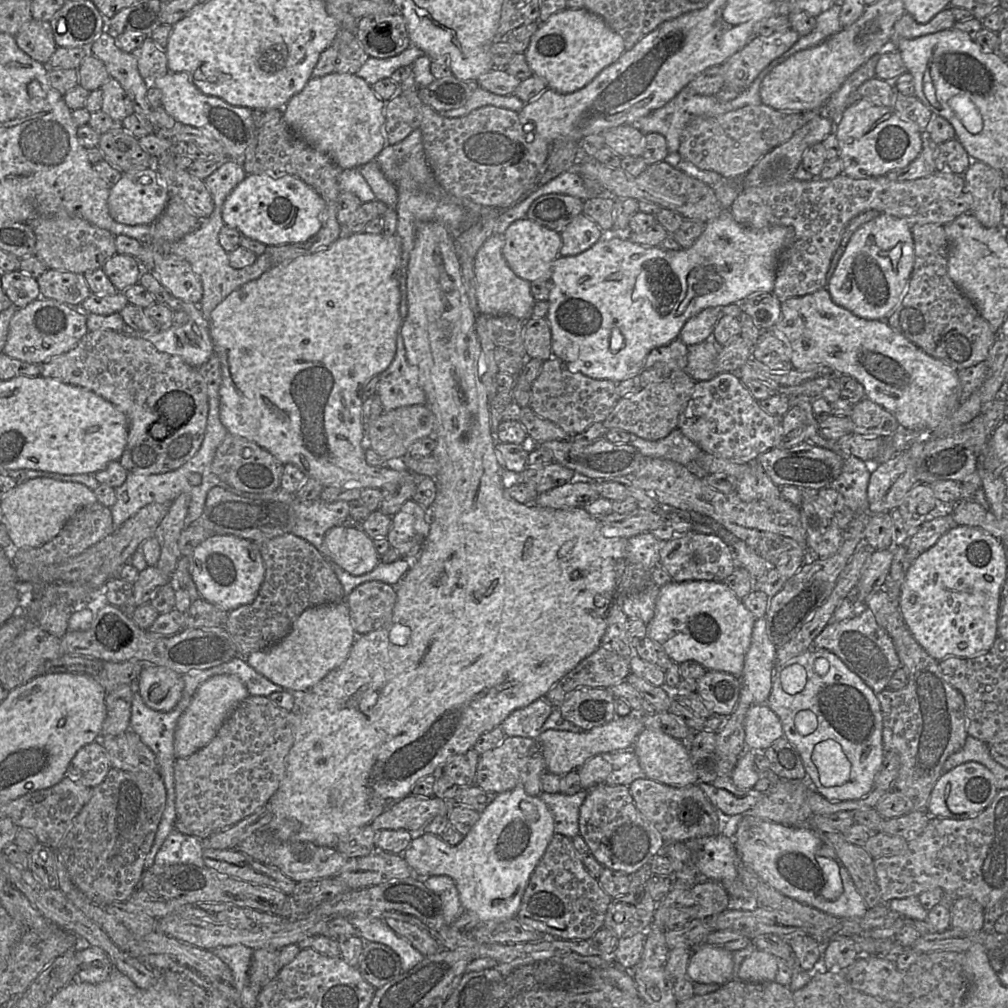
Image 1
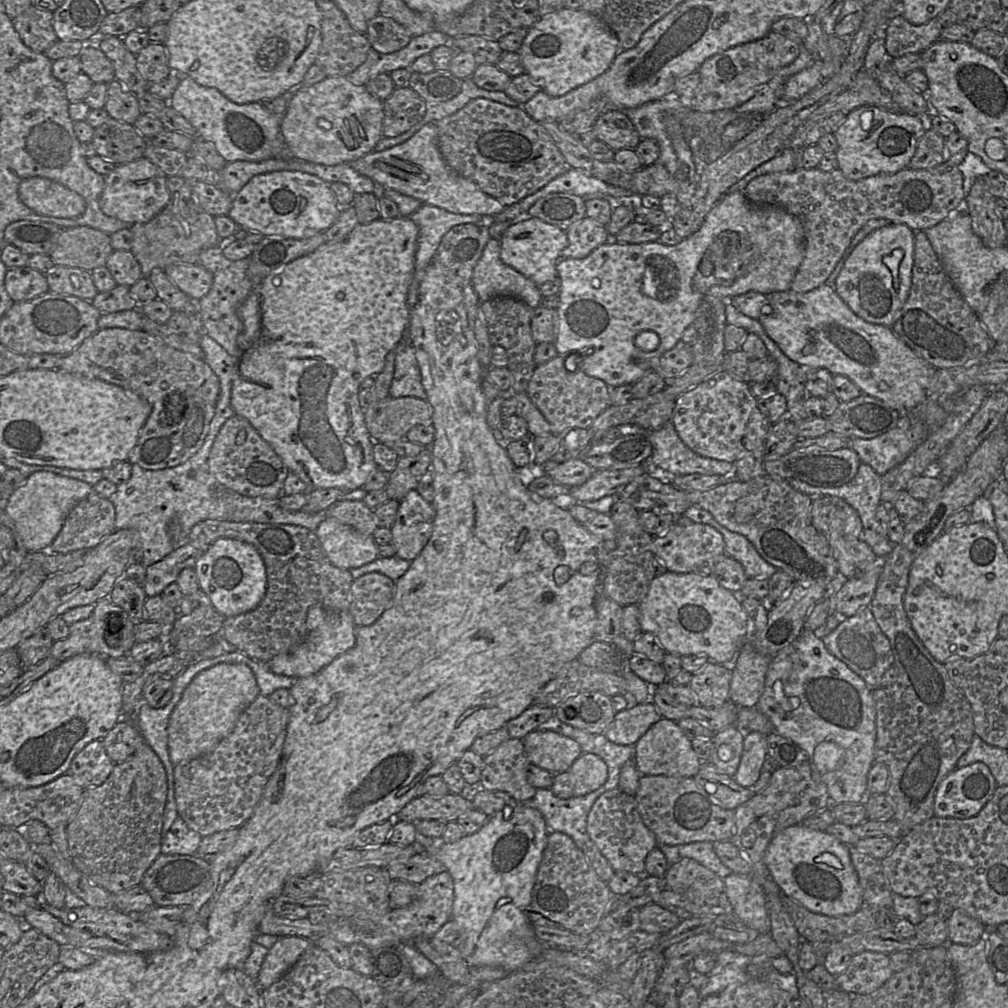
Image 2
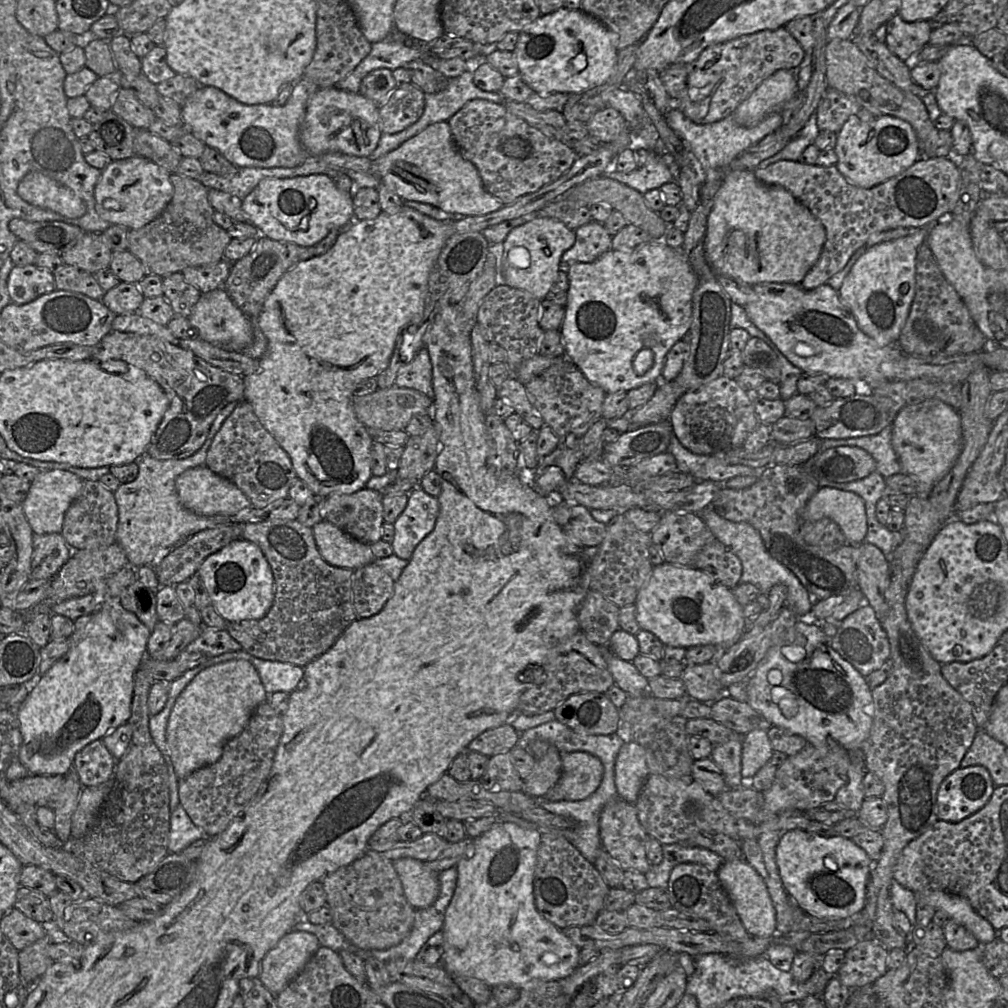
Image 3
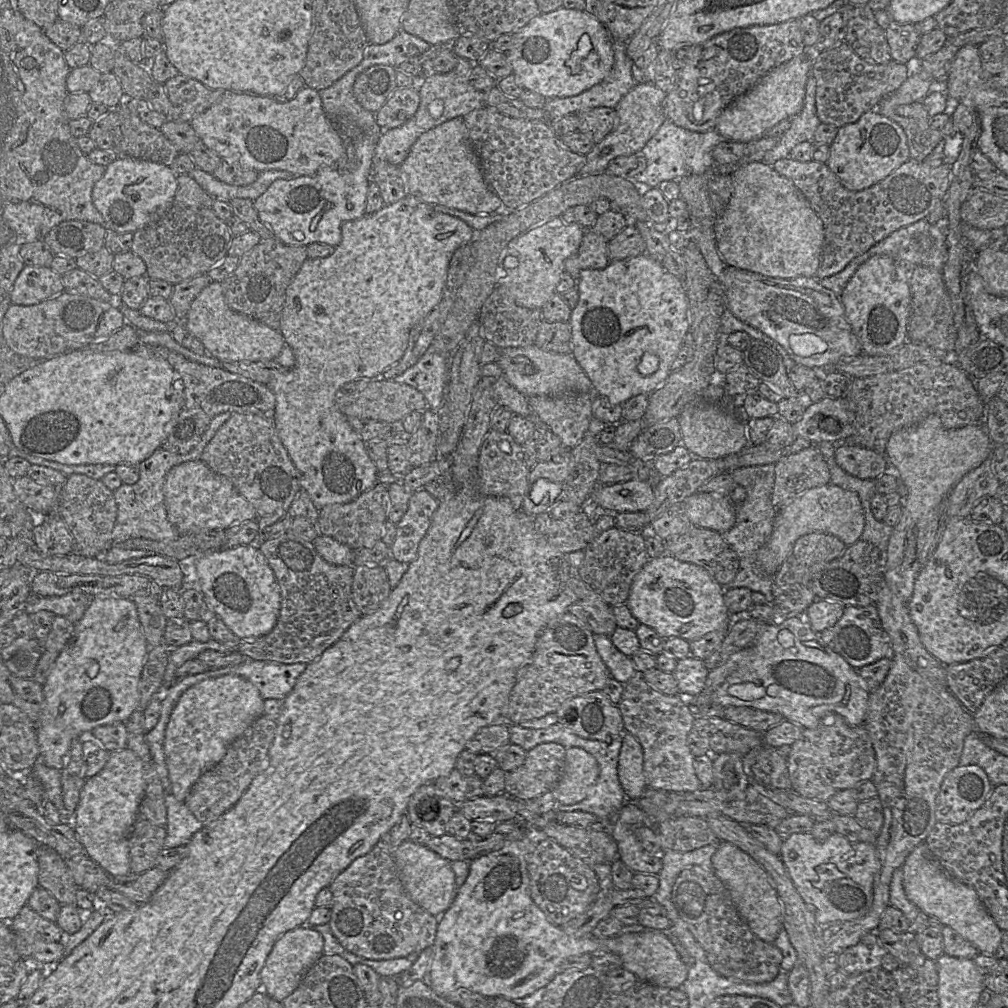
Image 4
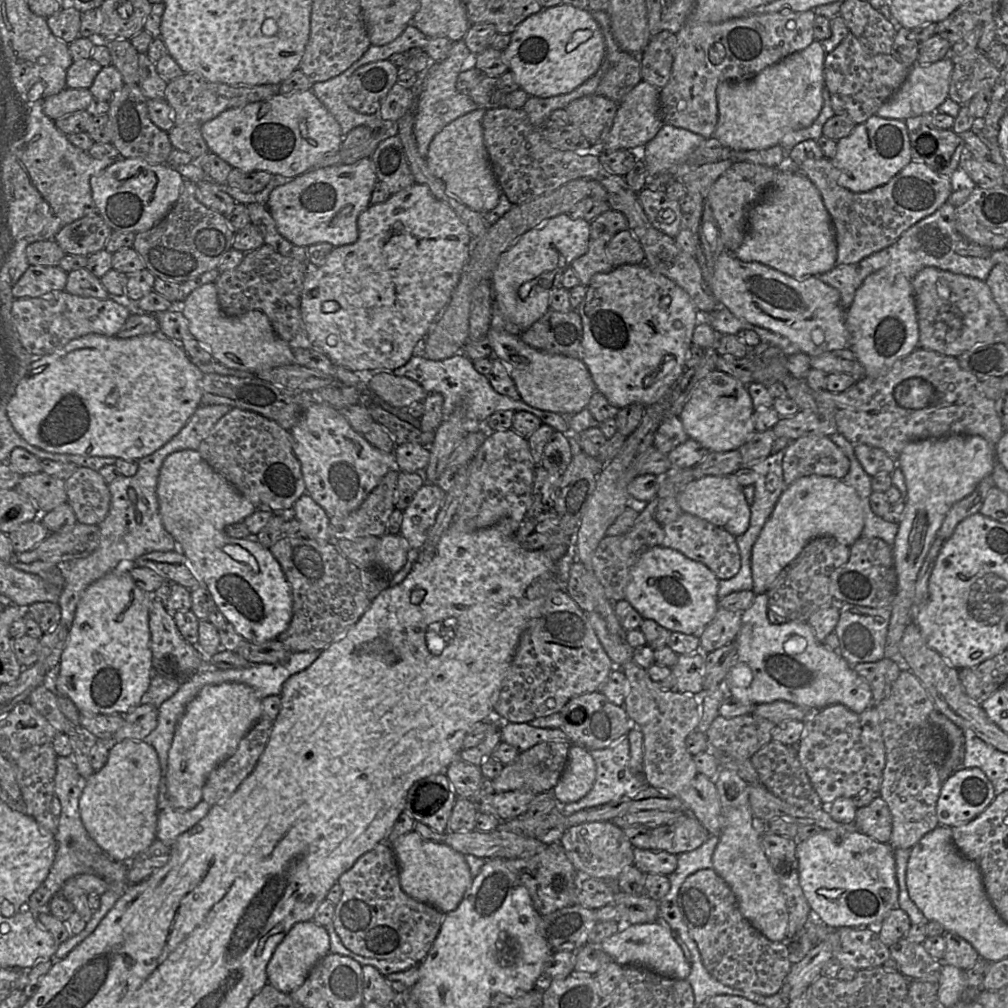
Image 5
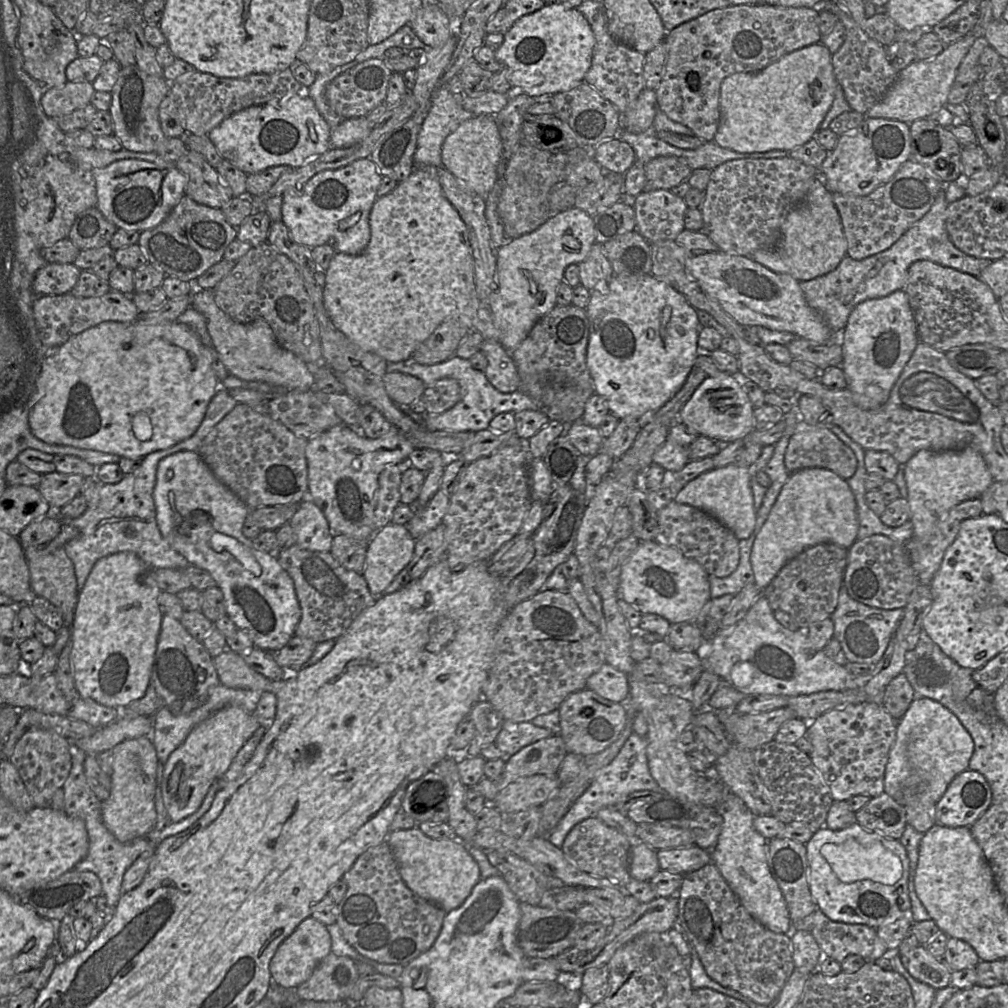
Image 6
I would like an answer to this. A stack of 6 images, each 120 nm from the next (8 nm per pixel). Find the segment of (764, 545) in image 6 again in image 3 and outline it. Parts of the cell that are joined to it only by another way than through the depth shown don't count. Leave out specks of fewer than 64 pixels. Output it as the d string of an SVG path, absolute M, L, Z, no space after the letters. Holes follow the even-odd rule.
M828 486L819 487L801 511L804 521L817 521L829 518L843 532L850 544L864 542L867 532L865 503L854 492Z

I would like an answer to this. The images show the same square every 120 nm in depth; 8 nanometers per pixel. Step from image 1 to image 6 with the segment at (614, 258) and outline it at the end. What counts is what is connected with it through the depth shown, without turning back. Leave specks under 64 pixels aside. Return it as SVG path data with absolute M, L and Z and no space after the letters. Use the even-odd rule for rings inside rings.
M818 177L802 202L791 208L781 223L781 238L772 249L759 249L750 256L754 261L777 273L786 273L807 281L833 271L847 253L847 240L832 192ZM652 274L614 275L607 283L591 291L585 311L589 321L587 368L595 393L606 401L613 415L618 419L645 419L681 389L701 351L697 344L701 328L697 311L683 294Z

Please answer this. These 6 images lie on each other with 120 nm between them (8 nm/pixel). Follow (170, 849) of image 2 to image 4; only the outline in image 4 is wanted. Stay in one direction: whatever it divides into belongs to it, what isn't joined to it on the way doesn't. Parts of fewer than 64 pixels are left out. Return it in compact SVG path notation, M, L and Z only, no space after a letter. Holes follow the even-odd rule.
M165 791L167 809L167 831L164 847L177 847L189 842L192 835L204 824L199 821L186 806L185 802L176 799L172 793Z

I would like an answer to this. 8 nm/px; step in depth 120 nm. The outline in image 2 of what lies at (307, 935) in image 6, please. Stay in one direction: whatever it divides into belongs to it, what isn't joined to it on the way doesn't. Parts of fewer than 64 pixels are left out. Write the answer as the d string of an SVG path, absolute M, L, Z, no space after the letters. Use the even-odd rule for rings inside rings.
M284 936L274 942L258 974L257 983L265 989L280 979L299 959L312 941L300 936Z

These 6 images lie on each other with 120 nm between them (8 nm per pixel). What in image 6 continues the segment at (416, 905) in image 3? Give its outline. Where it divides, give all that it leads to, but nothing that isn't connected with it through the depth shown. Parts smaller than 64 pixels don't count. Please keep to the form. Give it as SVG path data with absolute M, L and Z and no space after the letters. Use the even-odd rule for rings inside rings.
M415 827L391 831L386 842L407 887L445 913L459 908L481 880L479 866L468 851L469 844L460 840L430 838Z

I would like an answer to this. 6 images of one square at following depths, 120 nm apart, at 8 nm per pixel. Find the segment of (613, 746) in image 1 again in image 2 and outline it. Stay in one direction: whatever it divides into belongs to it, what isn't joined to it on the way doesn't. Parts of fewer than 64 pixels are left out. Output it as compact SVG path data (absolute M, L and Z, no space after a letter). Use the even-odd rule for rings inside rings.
M629 701L626 709L615 714L613 722L604 735L615 744L634 746L639 738L661 718L653 702L639 704ZM532 731L522 742L528 761L553 774L568 771L582 755L575 740L553 731Z

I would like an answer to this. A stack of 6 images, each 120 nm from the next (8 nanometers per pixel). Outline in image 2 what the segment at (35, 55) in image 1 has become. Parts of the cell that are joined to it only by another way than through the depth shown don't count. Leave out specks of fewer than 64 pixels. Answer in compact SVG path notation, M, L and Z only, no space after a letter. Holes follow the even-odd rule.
M31 5L13 19L23 43L37 53L44 53L58 40L53 28L53 12Z

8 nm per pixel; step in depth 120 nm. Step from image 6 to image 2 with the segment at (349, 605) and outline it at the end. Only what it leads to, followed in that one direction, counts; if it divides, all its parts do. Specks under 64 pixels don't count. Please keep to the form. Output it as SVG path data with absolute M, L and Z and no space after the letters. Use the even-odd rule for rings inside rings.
M207 519L193 526L188 541L211 545L219 538L233 538L254 545L259 551L267 571L267 590L259 605L251 611L227 617L224 620L222 634L229 643L237 648L236 651L253 659L267 662L278 654L293 651L304 641L307 633L307 612L311 606L322 606L331 611L349 609L349 592L354 579L348 569L338 568L330 562L315 532L290 524Z

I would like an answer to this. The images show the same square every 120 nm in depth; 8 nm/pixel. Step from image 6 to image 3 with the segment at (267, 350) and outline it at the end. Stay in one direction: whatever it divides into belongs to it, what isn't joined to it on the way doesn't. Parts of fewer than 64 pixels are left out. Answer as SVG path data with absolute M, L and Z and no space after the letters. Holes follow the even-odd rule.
M224 287L201 293L188 317L198 338L229 351L243 351L254 341L254 319L246 316L229 297Z

